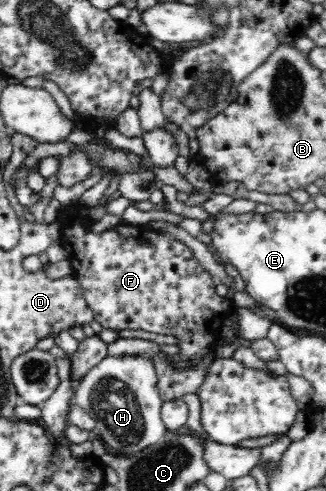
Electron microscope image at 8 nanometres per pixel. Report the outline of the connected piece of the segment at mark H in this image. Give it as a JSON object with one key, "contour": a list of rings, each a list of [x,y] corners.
{"contour":[[[108,355],[76,382],[72,402],[84,409],[94,419],[95,428],[100,432],[101,440],[108,451],[124,456],[134,454],[156,444],[167,432],[160,414],[160,404],[163,400],[157,387],[158,379],[155,361],[150,357]]]}

